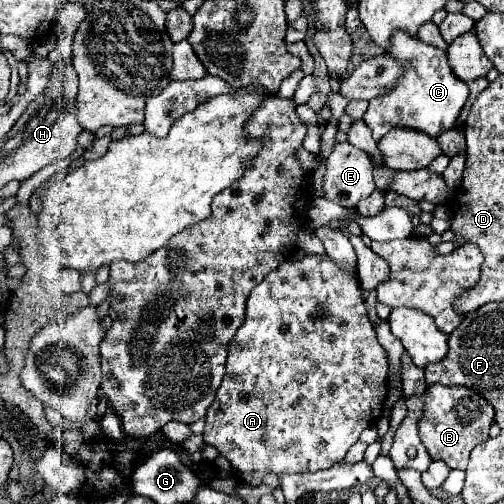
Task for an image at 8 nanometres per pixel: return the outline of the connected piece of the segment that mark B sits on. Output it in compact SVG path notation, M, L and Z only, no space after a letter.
M434 384L428 394L426 416L420 420L420 440L432 460L442 460L448 468L466 470L472 448L488 440L488 430L494 422L494 408L480 394L464 386Z

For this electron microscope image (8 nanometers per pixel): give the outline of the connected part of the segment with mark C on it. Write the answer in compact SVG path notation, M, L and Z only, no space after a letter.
M396 32L392 36L390 56L400 60L404 66L404 76L398 80L396 88L380 98L374 98L364 114L364 122L372 130L374 140L382 140L392 128L408 128L424 132L432 138L438 138L442 132L456 126L460 110L468 100L468 86L448 66L446 52L434 46L424 44L418 38L408 36L406 32Z

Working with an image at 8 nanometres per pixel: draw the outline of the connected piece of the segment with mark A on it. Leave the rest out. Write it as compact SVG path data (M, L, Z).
M304 256L302 260L286 260L276 270L272 270L250 294L246 304L246 320L234 334L228 346L228 358L226 358L226 374L222 378L222 384L216 392L216 400L206 412L206 428L204 428L204 440L218 448L218 452L228 458L232 464L232 470L240 476L244 484L260 486L264 476L274 474L298 474L298 472L316 472L330 468L332 464L340 462L348 448L358 442L360 432L368 426L372 426L378 416L382 416L384 400L386 400L386 372L388 372L388 360L384 354L384 348L378 344L374 326L370 324L366 316L366 308L362 302L362 292L358 286L356 276L348 270L340 270L340 266L326 258L326 256Z

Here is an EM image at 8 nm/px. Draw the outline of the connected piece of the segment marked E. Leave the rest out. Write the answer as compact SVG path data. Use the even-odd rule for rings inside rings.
M348 142L336 144L326 160L326 198L344 208L354 208L358 200L376 190L372 172L372 160L362 150L354 148Z

